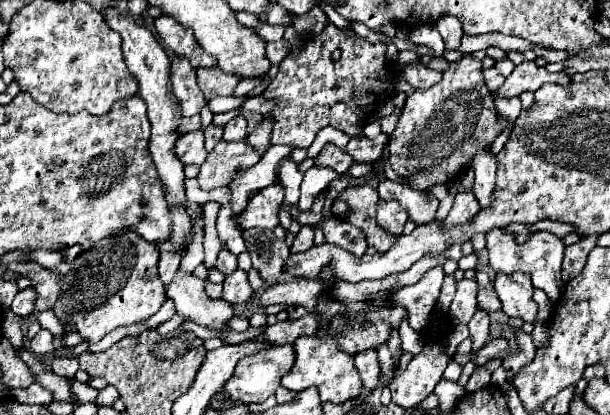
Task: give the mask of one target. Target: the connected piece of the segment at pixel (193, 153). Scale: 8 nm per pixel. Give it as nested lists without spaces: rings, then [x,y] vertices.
[[[193,131],[193,133],[179,137],[179,141],[175,145],[175,153],[185,165],[187,163],[201,165],[207,157],[207,151],[205,151],[205,145],[203,145],[203,131]]]

